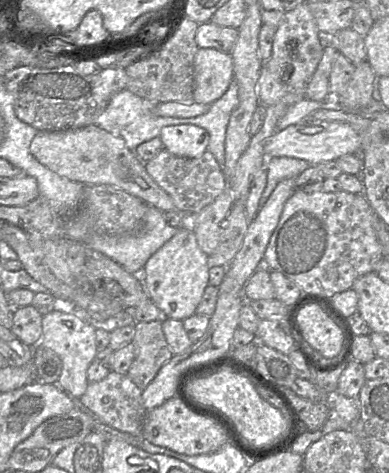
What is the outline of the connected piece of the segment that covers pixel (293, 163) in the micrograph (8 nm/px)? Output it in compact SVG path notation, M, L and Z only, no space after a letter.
M292 157L268 158L265 164L267 184L260 198L260 207L265 204L280 181L297 178L309 166L308 162Z

